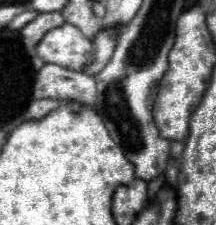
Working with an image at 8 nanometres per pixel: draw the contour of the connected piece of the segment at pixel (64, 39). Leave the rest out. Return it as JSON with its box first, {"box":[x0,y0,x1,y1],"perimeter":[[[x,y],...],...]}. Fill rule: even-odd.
{"box":[36,23,92,71],"perimeter":[[[70,23],[54,27],[38,43],[36,53],[44,63],[56,63],[66,69],[80,71],[92,59],[92,41]]]}

